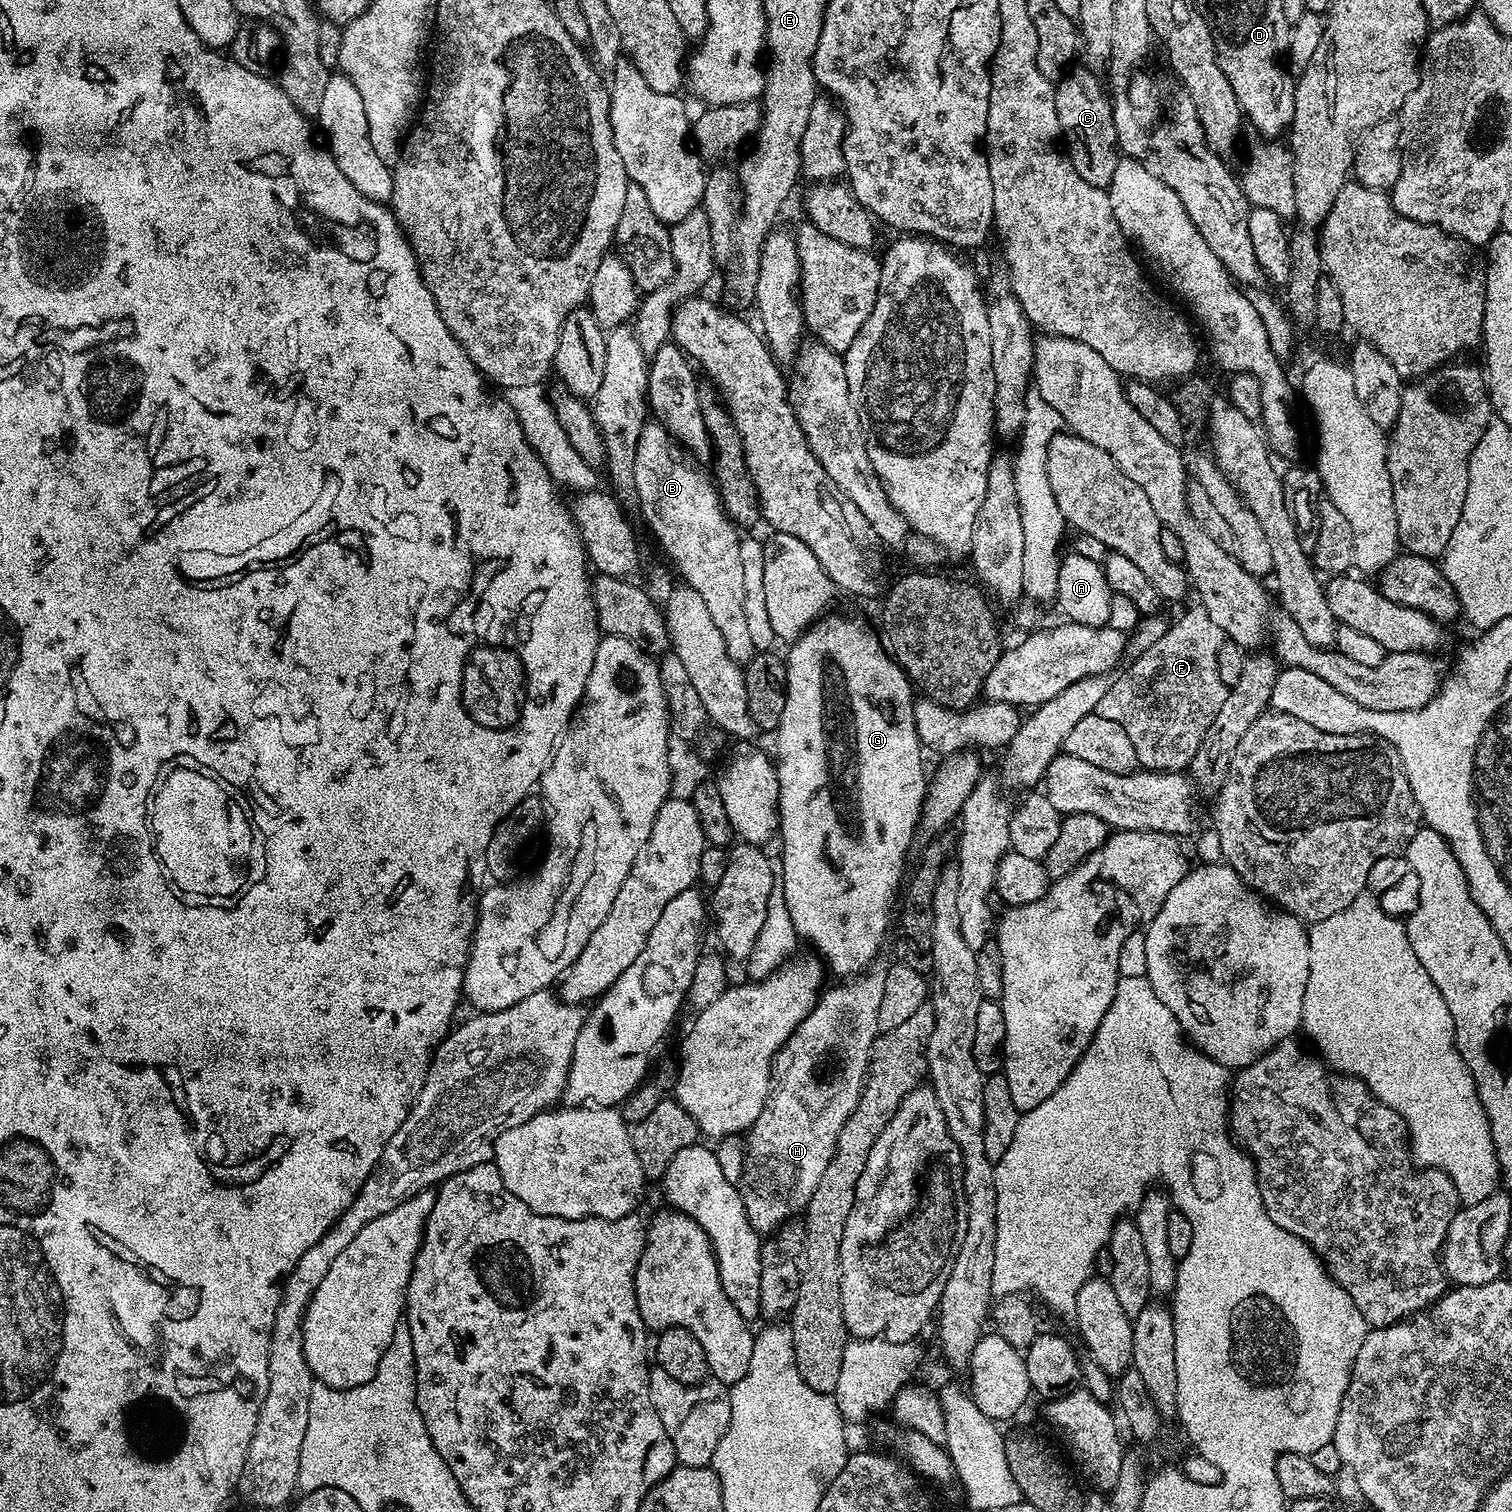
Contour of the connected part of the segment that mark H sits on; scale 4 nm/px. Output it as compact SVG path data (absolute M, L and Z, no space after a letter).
M877 958L863 972L845 979L841 988L829 987L816 1001L807 1018L776 1052L774 1079L762 1106L762 1114L758 1114L746 1132L744 1173L738 1185L750 1226L754 1226L758 1233L775 1233L781 1224L799 1217L808 1207L814 1186L818 1186L826 1166L830 1166L830 1158L834 1158L838 1134L842 1134L846 1118L854 1114L862 1098L864 1082L868 1078L868 1055L881 1033L878 1010L882 1006L888 966L887 959Z

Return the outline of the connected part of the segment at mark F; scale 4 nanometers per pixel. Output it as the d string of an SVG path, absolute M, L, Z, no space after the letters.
M1199 606L1188 608L1175 621L1169 623L1166 634L1150 646L1141 656L1131 661L1132 665L1117 680L1109 683L1106 694L1102 694L1102 702L1098 702L1095 715L1110 718L1110 722L1118 722L1126 734L1130 734L1130 742L1134 742L1136 763L1141 769L1154 772L1179 772L1187 769L1194 758L1194 750L1202 746L1202 738L1206 738L1206 730L1210 730L1210 722L1214 722L1214 714L1226 702L1228 687L1218 678L1218 650L1224 645L1224 632L1214 626L1210 614Z

